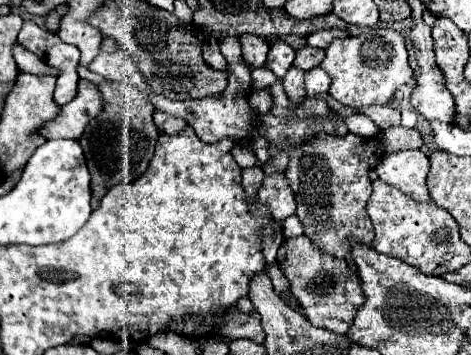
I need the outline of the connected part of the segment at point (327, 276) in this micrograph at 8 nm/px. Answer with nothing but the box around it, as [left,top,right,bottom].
[277,235,365,335]

